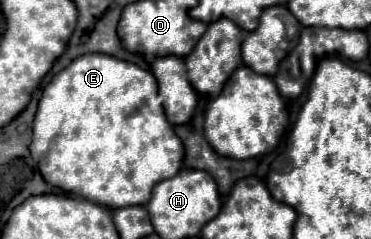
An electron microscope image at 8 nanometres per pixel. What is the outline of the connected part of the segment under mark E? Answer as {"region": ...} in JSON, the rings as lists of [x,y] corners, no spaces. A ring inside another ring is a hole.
{"region":[[[83,54],[53,76],[39,100],[29,150],[49,184],[109,208],[147,204],[153,186],[175,176],[185,156],[183,142],[167,122],[161,100],[157,98],[157,80],[153,80],[153,74],[109,54]]]}

